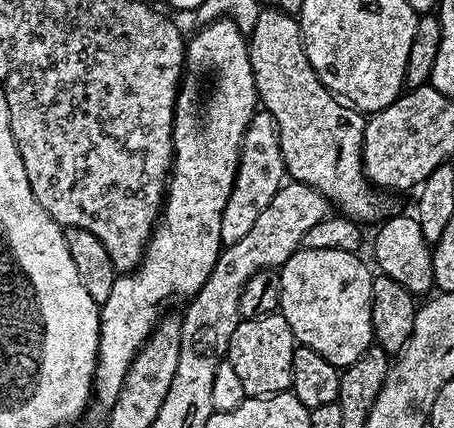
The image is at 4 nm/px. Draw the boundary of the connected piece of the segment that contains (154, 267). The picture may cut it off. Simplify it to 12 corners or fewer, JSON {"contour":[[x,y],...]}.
{"contour":[[248,37],[185,44],[163,210],[99,309],[110,410],[174,300],[201,290],[257,111]]}

